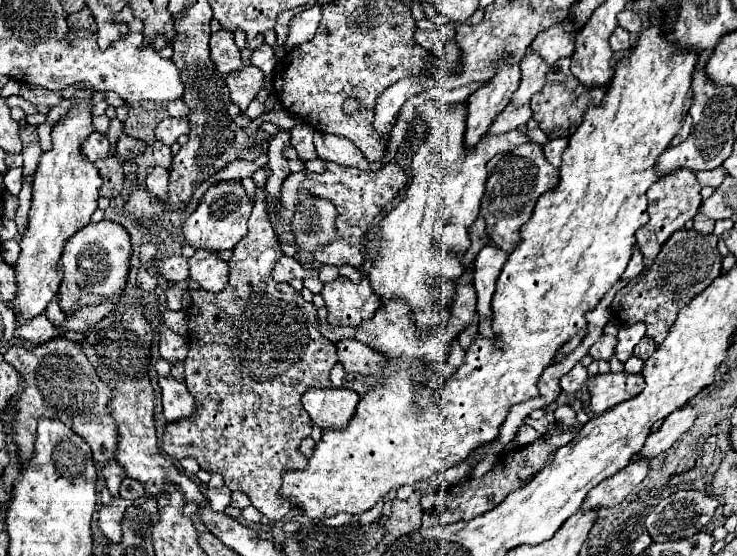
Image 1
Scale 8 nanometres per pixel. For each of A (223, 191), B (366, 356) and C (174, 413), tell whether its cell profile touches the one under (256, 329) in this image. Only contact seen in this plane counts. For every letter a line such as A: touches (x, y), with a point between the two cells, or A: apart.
A: touches (247, 227)
B: touches (337, 353)
C: touches (195, 405)

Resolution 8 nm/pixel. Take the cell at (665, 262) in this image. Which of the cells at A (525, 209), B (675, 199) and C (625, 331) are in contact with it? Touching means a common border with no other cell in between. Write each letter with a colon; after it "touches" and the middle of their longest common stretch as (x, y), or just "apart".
A: apart
B: touches (662, 245)
C: touches (635, 322)

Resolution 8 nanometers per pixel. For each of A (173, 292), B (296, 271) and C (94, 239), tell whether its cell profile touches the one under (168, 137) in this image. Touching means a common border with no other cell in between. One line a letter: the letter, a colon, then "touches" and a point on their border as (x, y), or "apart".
A: apart
B: apart
C: apart

